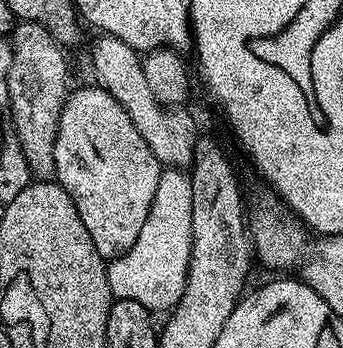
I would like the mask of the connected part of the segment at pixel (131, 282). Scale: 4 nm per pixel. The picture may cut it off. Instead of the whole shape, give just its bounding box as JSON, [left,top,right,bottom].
[107,168,192,314]

